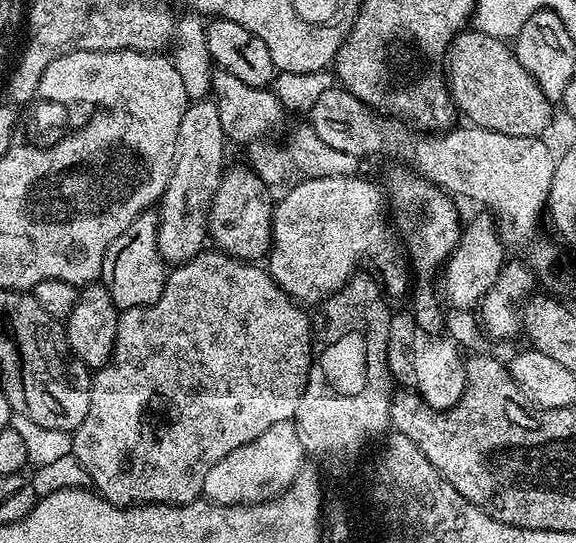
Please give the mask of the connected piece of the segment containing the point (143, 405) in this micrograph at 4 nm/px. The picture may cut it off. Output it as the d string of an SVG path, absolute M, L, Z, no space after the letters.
M202 249L191 261L174 266L168 272L165 288L159 301L147 307L136 307L120 314L118 320L118 337L113 347L112 357L98 368L92 376L91 405L87 417L76 431L72 432L72 458L89 474L94 488L107 500L119 507L132 507L146 503L194 503L203 495L203 481L207 481L207 473L227 453L235 453L247 441L255 441L271 425L279 425L292 420L299 409L299 397L309 384L309 371L315 365L315 343L309 332L309 319L305 316L306 308L270 277L264 266L253 261L235 259L220 249Z

